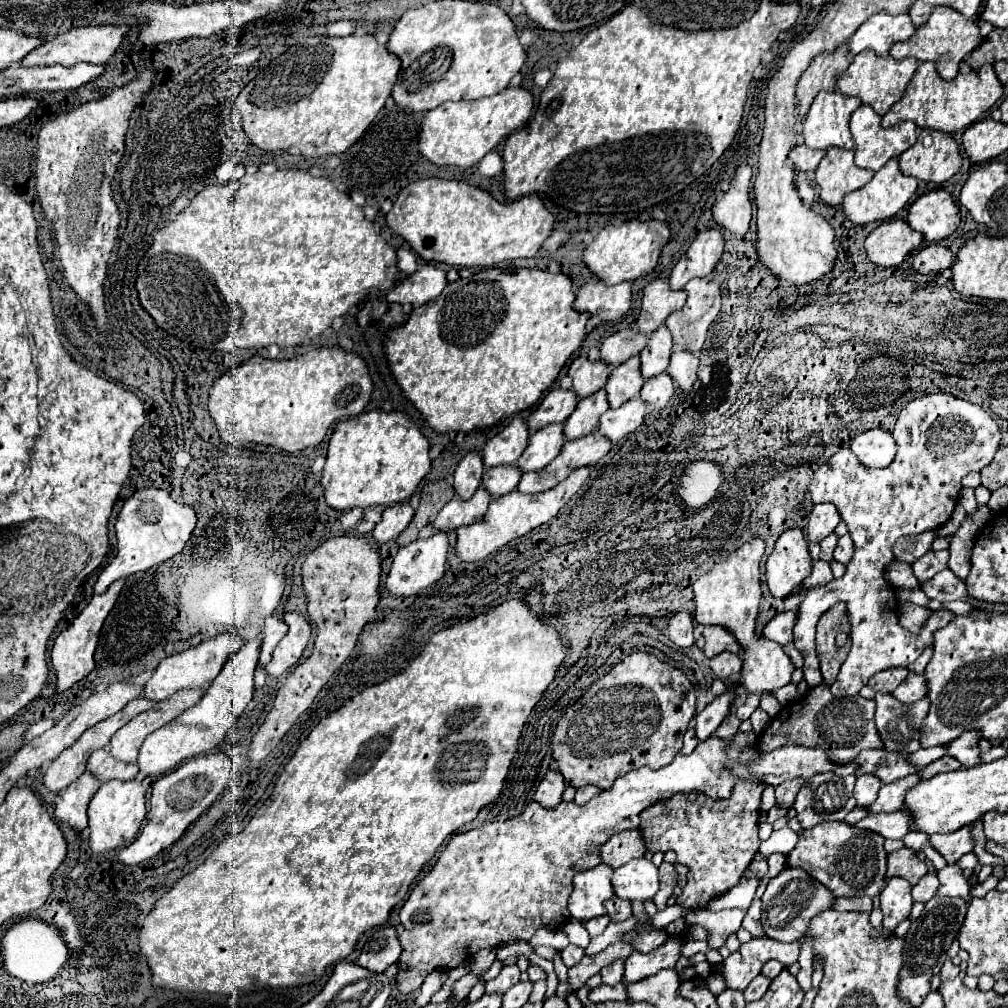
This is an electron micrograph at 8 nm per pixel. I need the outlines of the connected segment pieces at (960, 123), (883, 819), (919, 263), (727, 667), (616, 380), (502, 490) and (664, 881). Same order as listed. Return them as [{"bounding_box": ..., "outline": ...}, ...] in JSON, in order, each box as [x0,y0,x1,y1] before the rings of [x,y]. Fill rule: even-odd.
[{"bounding_box":[881,61,1003,133],"outline":[[[923,61],[923,63],[919,63],[913,79],[909,81],[905,95],[889,109],[889,113],[883,117],[881,125],[891,127],[891,125],[897,125],[899,121],[909,119],[917,127],[953,133],[953,131],[959,131],[959,129],[975,123],[1001,97],[1003,97],[1003,85],[995,75],[993,65],[983,65],[977,71],[971,71],[967,75],[957,75],[955,79],[945,81],[935,71],[935,63]]]},{"bounding_box":[857,809,911,839],"outline":[[[907,809],[895,813],[873,813],[857,823],[861,829],[871,829],[885,839],[903,839],[911,831],[911,813]]]},{"bounding_box":[913,245,957,275],"outline":[[[927,245],[923,247],[915,257],[913,257],[913,269],[925,275],[937,275],[943,269],[951,267],[953,261],[957,259],[957,255],[943,245]]]},{"bounding_box":[711,653,743,681],"outline":[[[719,653],[719,655],[715,655],[713,659],[711,659],[711,669],[713,669],[713,673],[719,677],[719,679],[723,679],[723,681],[727,681],[727,679],[735,679],[739,673],[741,673],[741,665],[743,665],[743,661],[741,661],[741,657],[739,655],[735,655],[735,653]]]},{"bounding_box":[605,357,645,409],"outline":[[[631,357],[627,363],[621,363],[619,367],[615,367],[605,385],[609,407],[617,409],[629,399],[637,397],[643,383],[645,379],[641,377],[641,371],[639,371],[639,357]]]},{"bounding_box":[481,465,521,499],"outline":[[[517,465],[495,467],[495,471],[485,471],[481,485],[485,491],[489,491],[489,495],[493,499],[497,499],[497,497],[511,493],[517,487],[519,479],[521,479],[521,473],[519,473]]]},{"bounding_box":[653,861,679,911],"outline":[[[663,861],[661,867],[659,867],[659,875],[661,875],[661,889],[657,891],[653,903],[655,903],[657,909],[661,911],[661,909],[665,909],[667,899],[673,895],[673,889],[677,887],[679,873],[677,873],[677,869],[675,869],[673,863],[665,863],[665,861]]]}]

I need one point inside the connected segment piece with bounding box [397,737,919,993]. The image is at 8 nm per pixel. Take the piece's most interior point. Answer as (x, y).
(491, 886)

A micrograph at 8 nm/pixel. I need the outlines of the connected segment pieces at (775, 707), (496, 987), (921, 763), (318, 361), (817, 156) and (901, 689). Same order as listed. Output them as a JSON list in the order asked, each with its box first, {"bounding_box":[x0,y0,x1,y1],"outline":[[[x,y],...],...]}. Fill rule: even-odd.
[{"bounding_box":[759,693,781,717],"outline":[[[765,693],[761,697],[761,705],[759,705],[765,713],[769,713],[771,717],[775,717],[779,711],[781,711],[781,703],[777,701],[777,697],[773,693]]]},{"bounding_box":[485,965,519,993],"outline":[[[505,965],[495,979],[485,983],[485,993],[507,993],[519,981],[519,973],[517,965]]]},{"bounding_box":[909,747,945,767],"outline":[[[931,747],[931,749],[919,749],[919,751],[915,751],[915,753],[911,753],[909,755],[909,763],[913,765],[913,767],[925,767],[925,765],[929,765],[929,763],[933,763],[935,759],[939,759],[939,757],[943,757],[945,755],[945,751],[943,751],[943,747]]]},{"bounding_box":[209,347,373,451],"outline":[[[319,347],[293,359],[263,359],[251,357],[243,365],[217,379],[209,391],[209,413],[221,433],[231,445],[245,441],[275,445],[285,451],[301,451],[305,447],[319,445],[329,427],[341,419],[363,413],[373,393],[373,379],[365,359],[357,353],[347,353],[339,347]]]},{"bounding_box":[789,145,825,171],"outline":[[[795,145],[791,149],[791,153],[789,153],[789,159],[795,163],[797,169],[813,171],[821,163],[823,155],[825,155],[825,151],[813,151],[813,149],[805,147],[805,145]]]},{"bounding_box":[893,673,927,703],"outline":[[[909,673],[907,679],[893,691],[893,697],[903,701],[903,703],[915,703],[925,693],[927,693],[925,675],[921,675],[921,673]]]}]

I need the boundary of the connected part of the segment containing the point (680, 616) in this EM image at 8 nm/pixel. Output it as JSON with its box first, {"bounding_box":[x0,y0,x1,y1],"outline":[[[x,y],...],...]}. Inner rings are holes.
{"bounding_box":[667,611,695,647],"outline":[[[679,611],[669,619],[667,625],[667,633],[669,639],[679,645],[679,647],[691,647],[695,643],[693,639],[693,629],[695,629],[695,621],[693,615],[689,611]]]}

